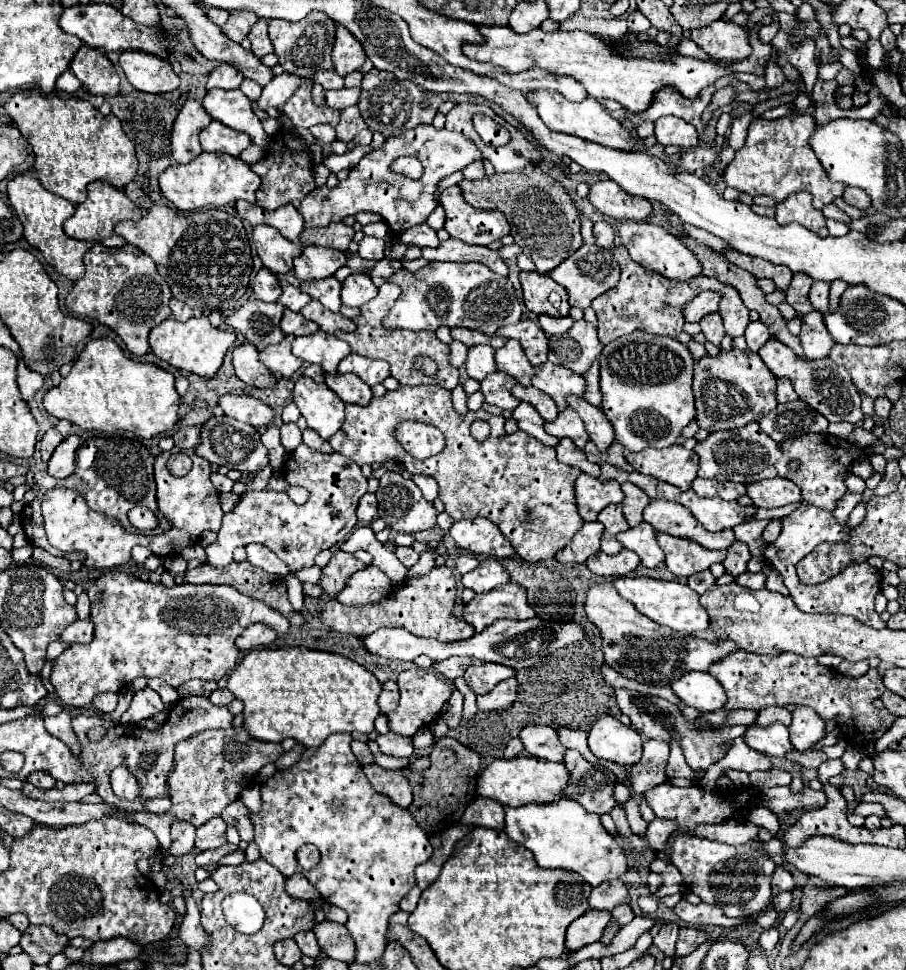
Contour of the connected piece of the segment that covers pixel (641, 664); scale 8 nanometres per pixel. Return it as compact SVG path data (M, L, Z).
M598 582L588 588L584 610L588 622L598 626L600 630L602 652L606 662L610 662L614 670L626 674L628 678L646 684L662 686L672 684L676 678L680 678L690 670L706 672L714 662L738 650L738 646L732 640L706 642L696 636L684 636L666 626L658 626L648 616L640 614L632 602L624 600L610 582Z

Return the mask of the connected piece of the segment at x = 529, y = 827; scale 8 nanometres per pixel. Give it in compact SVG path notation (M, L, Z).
M574 800L530 804L522 808L504 806L504 814L506 836L512 842L528 848L534 854L538 866L542 868L574 870L592 886L616 880L622 872L626 872L624 848L606 832L600 816L586 812Z

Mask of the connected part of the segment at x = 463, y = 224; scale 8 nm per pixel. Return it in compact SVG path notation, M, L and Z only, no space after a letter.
M458 186L446 188L440 196L440 204L446 210L444 228L452 238L468 244L488 246L494 240L510 234L510 224L502 212L496 210L474 210L460 196Z

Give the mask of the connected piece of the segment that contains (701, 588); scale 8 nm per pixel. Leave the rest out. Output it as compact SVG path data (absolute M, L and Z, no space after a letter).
M704 570L704 572L700 572L700 574L694 574L694 576L690 576L688 578L688 586L692 588L692 590L696 590L698 594L704 594L710 586L714 586L716 584L716 578L710 574L710 570Z

